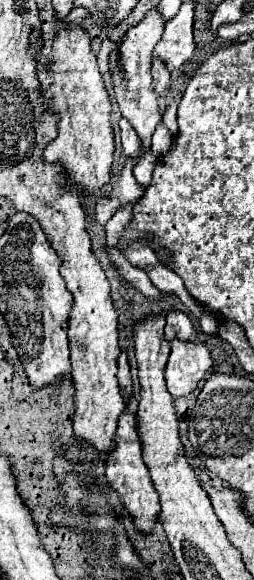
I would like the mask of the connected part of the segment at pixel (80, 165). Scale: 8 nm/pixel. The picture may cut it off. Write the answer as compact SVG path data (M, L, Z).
M55 21L55 25L57 25L57 35L55 35L55 41L51 43L51 57L49 57L51 65L49 65L49 73L41 77L41 85L47 89L45 93L51 95L51 99L47 99L49 109L57 109L61 121L59 121L59 135L53 143L49 143L43 157L49 163L61 163L67 169L71 181L77 183L77 187L83 187L87 193L93 193L103 185L107 185L111 177L111 161L115 151L113 129L109 123L111 103L109 103L107 89L103 85L103 77L97 67L97 59L89 47L89 35L75 23L63 25L61 21Z

